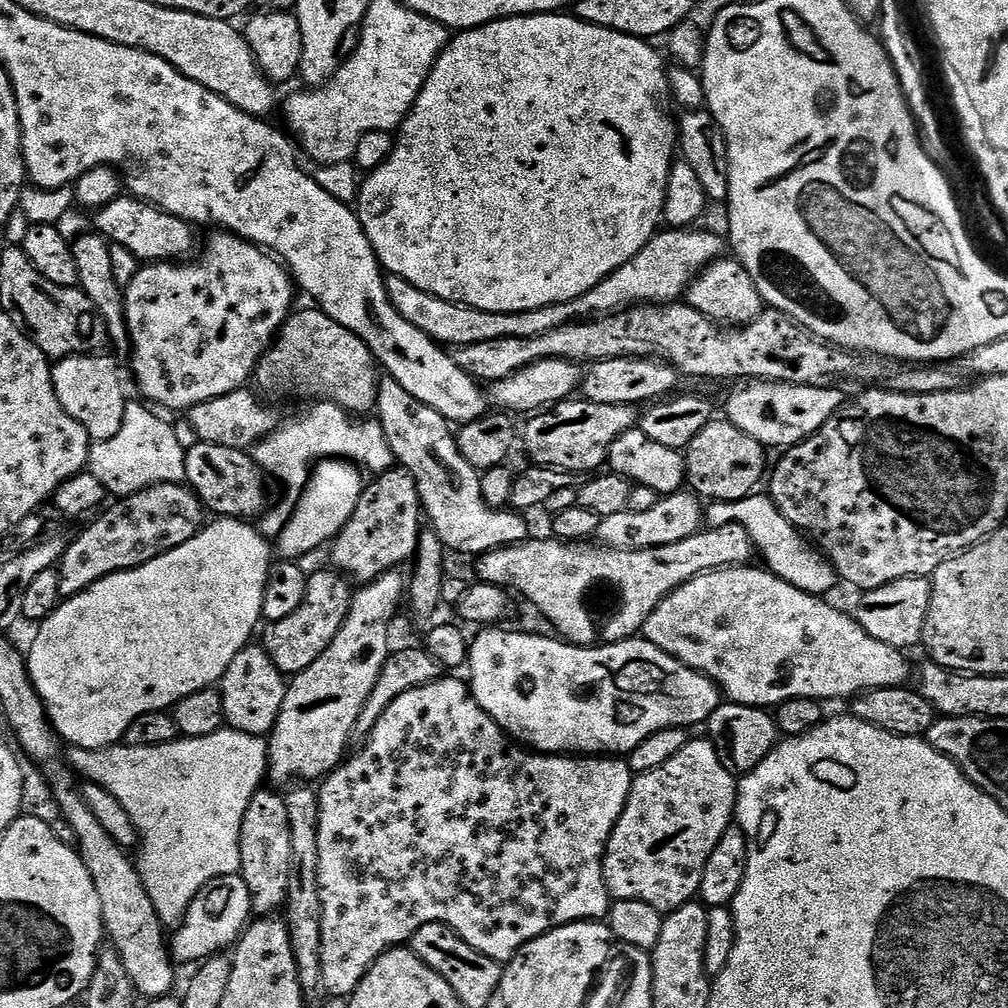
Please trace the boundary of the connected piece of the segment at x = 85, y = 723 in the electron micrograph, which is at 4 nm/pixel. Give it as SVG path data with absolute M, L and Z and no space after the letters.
M216 518L205 523L190 542L154 558L137 568L131 568L125 572L115 572L90 586L86 591L76 596L67 597L44 620L39 621L36 637L32 640L32 649L27 649L26 659L28 673L36 692L42 698L44 708L48 712L48 718L52 727L56 729L56 735L65 745L73 744L76 750L91 750L94 748L110 748L119 745L124 739L126 730L130 730L130 722L134 718L142 718L147 712L167 712L175 709L182 698L190 698L190 694L198 694L198 690L219 685L223 681L230 662L243 648L249 647L252 635L257 632L262 624L264 615L264 595L266 594L266 582L268 573L272 570L274 557L269 537L263 536L251 523L240 518Z

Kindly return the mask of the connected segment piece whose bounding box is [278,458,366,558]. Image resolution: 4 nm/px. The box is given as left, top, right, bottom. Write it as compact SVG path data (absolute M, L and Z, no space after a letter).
M339 458L322 460L312 469L308 485L296 504L290 522L278 538L281 557L300 558L316 552L320 547L336 539L336 535L352 520L354 510L360 507L366 487L365 473L357 465Z

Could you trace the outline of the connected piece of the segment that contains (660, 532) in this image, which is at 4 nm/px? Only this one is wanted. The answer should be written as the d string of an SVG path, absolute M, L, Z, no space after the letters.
M681 490L669 496L659 497L657 504L650 510L638 513L619 512L603 517L596 531L595 539L605 548L617 548L631 552L637 552L643 548L665 548L674 542L682 542L701 531L702 525L705 523L705 521L703 522L703 506L705 507L701 497L691 491Z

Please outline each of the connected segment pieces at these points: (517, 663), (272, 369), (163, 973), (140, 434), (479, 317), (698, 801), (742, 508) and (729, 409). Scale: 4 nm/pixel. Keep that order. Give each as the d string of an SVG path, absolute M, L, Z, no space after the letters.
M488 626L473 639L470 644L466 668L472 671L470 687L472 696L498 722L498 726L503 732L507 732L513 741L527 746L529 749L543 752L545 754L627 754L634 750L650 734L658 730L667 728L682 728L692 730L695 724L707 725L708 719L718 710L722 703L722 693L720 687L708 676L696 672L690 666L686 666L678 658L666 654L658 646L654 646L643 638L633 638L630 640L620 640L616 644L602 644L599 646L581 646L579 644L569 644L563 639L555 638L551 640L548 636L531 636L528 632L507 632L504 626Z
M319 307L304 308L293 311L287 322L280 328L280 334L272 341L272 347L265 352L256 365L254 384L265 397L277 396L284 400L293 396L296 400L312 400L311 402L327 402L337 404L349 414L368 414L375 409L378 398L378 386L382 375L372 351L362 342L362 338L355 336L346 326L334 322Z
M56 764L52 772L47 773L54 797L60 807L62 819L74 826L74 834L78 834L78 851L86 870L90 870L90 878L94 878L94 890L98 890L98 902L102 902L102 918L104 931L111 947L122 958L122 966L126 966L126 974L132 979L132 987L141 997L156 1000L160 996L169 995L176 984L176 972L172 969L173 957L166 943L166 926L158 918L154 902L150 902L150 894L146 894L146 886L142 886L140 869L129 853L102 827L102 822L94 818L94 810L84 800L84 793L76 788L77 777L71 767Z
M137 401L128 402L122 429L114 434L114 438L89 445L86 470L103 484L111 497L117 499L133 496L152 485L185 481L187 449L179 445L175 427L156 416L143 401Z
M660 230L649 240L648 245L642 249L630 262L626 262L614 274L610 274L594 290L574 298L570 302L562 302L554 306L542 306L538 310L529 312L487 312L471 308L465 304L455 304L446 302L434 294L426 294L422 290L415 288L410 282L402 278L389 275L387 277L388 293L392 299L393 306L406 318L406 322L414 322L418 330L426 333L431 340L435 340L441 346L449 346L453 349L465 348L478 342L494 342L495 340L505 340L506 338L534 338L546 334L555 328L561 328L573 322L583 322L589 318L599 318L610 316L613 312L622 312L625 308L634 308L638 304L670 304L679 301L691 287L693 280L712 264L715 260L721 259L726 252L726 240L723 235L715 236L712 232L696 232L700 230Z
M696 738L689 739L688 744L682 746L682 750L678 750L678 754L674 754L674 758L670 758L670 762L664 763L663 766L658 766L658 770L639 773L633 779L626 806L614 826L608 849L604 851L604 881L608 887L609 897L616 900L650 902L650 906L654 906L661 914L676 912L683 904L695 901L700 891L702 870L706 870L706 858L710 858L710 854L714 854L714 846L718 846L718 838L722 838L722 834L726 834L726 830L733 827L737 791L737 777L730 770L726 770L726 766L722 766L722 758L718 758L718 750L714 750L712 741L707 738L701 738L701 740L696 740Z
M753 494L741 500L721 503L720 512L724 518L735 518L748 531L753 549L765 560L763 563L767 571L790 582L790 586L798 590L809 592L812 596L827 597L827 592L838 584L836 568L819 548L810 543L809 537L784 517L782 510L778 510L778 506L772 501L771 495L760 495Z
M749 381L735 388L726 402L725 417L770 450L787 450L808 440L814 433L820 432L822 426L846 403L845 389L840 386L824 388L780 381Z

